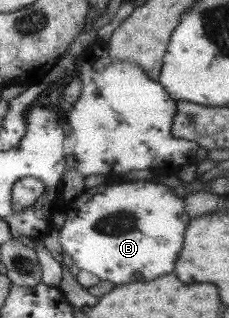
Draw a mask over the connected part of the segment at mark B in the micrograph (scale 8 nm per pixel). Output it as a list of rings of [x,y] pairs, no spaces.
[[[140,179],[118,185],[96,185],[70,202],[63,228],[59,230],[59,241],[63,252],[70,255],[79,270],[116,285],[150,281],[174,271],[191,220],[184,196],[179,197],[154,179]]]

